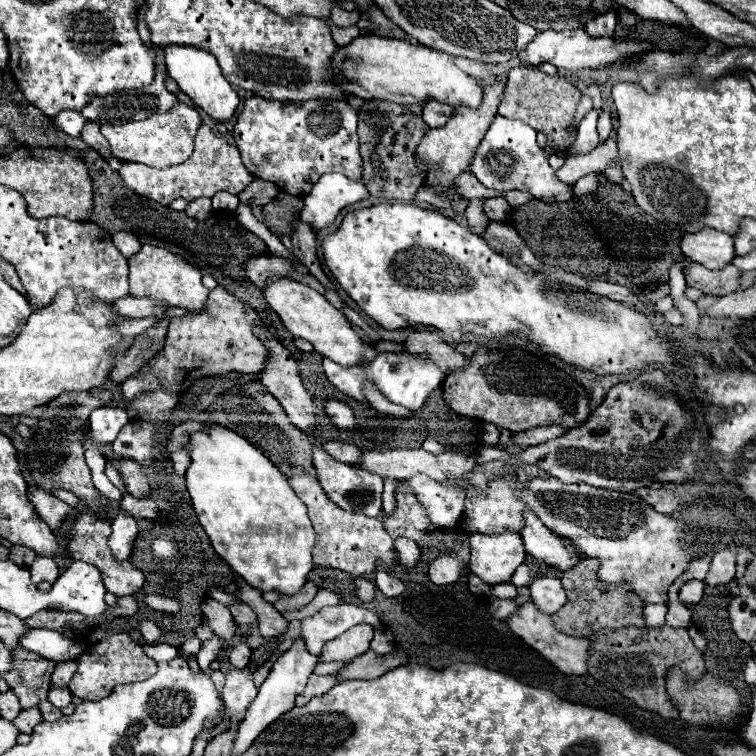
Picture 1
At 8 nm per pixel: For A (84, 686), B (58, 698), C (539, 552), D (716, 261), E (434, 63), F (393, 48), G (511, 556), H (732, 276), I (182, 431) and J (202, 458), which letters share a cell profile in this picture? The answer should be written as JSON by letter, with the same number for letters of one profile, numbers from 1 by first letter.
{"A":1,"B":2,"C":3,"D":4,"E":5,"F":5,"G":6,"H":7,"I":8,"J":9}

